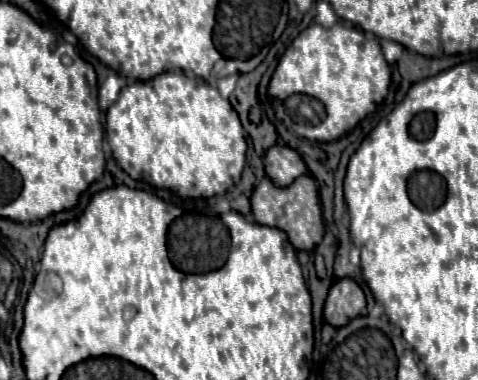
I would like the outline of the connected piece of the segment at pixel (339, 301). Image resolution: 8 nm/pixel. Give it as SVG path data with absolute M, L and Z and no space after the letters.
M344 277L330 287L324 303L324 319L330 325L342 327L350 319L362 315L364 311L366 311L366 297L354 279Z

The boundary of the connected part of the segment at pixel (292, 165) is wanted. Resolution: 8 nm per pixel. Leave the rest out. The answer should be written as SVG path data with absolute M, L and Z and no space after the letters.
M278 143L266 151L264 167L266 167L266 175L278 187L288 187L296 177L308 171L304 159L284 143Z

